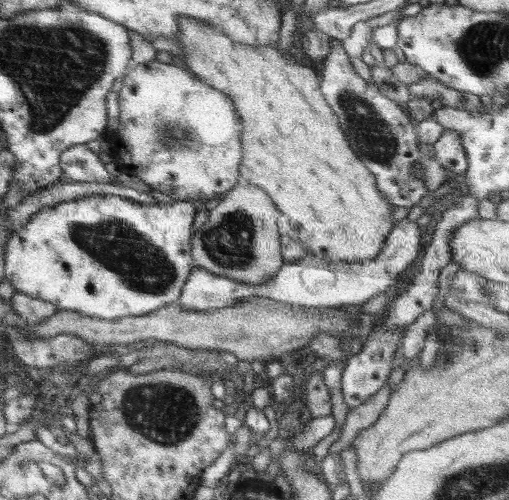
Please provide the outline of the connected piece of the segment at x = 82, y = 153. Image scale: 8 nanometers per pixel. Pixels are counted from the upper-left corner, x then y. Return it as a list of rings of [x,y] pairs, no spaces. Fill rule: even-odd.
[[[73,145],[67,148],[60,157],[60,165],[69,180],[79,182],[112,183],[114,176],[106,169],[105,164],[87,145]]]

